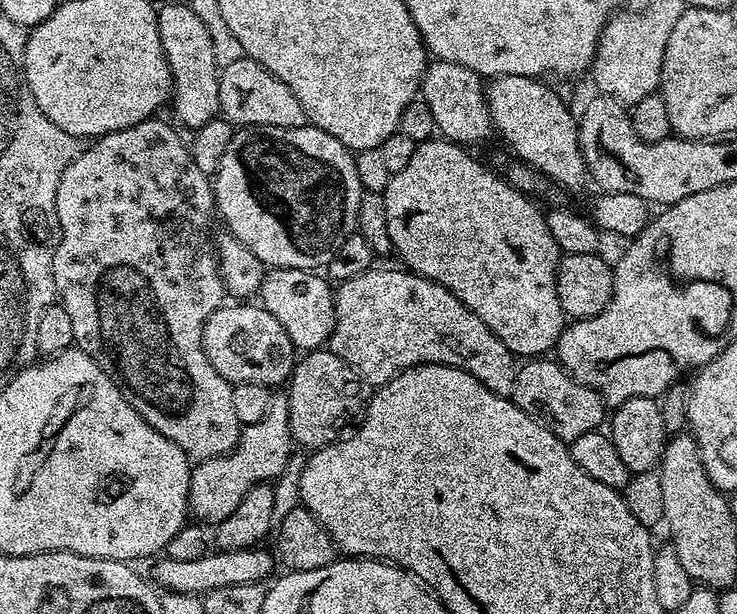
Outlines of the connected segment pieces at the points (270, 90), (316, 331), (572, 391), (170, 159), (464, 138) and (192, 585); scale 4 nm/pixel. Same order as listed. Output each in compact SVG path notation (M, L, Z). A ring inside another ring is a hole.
M247 58L238 62L230 62L220 69L220 81L218 82L218 98L220 99L220 111L223 119L231 120L236 126L282 126L283 128L300 128L306 122L302 102L294 98L290 86L286 86L270 70L266 70L257 60Z
M268 268L260 281L259 303L290 334L296 350L320 350L332 339L336 321L336 293L319 271L311 268Z
M552 358L525 359L516 369L514 390L510 399L513 404L518 406L518 410L530 414L530 418L534 418L539 424L546 426L546 430L550 430L550 434L554 434L558 439L565 442L582 438L582 434L597 431L601 427L600 423L603 420L605 423L606 420L606 412L604 416L604 411L606 411L604 399L590 386L578 382L560 363Z
M161 118L143 120L129 128L93 139L92 144L83 149L80 155L66 166L56 191L56 213L60 222L58 243L54 250L52 277L56 283L56 294L59 303L63 304L66 314L70 314L70 322L74 325L75 347L85 352L100 369L110 377L122 390L126 402L142 414L142 418L158 434L166 434L170 442L177 444L188 455L189 461L199 462L206 458L224 456L238 442L242 425L234 415L230 394L232 385L214 366L210 366L210 358L206 358L206 350L202 346L202 330L206 326L206 318L214 314L220 305L225 303L226 289L224 279L220 277L220 262L212 236L212 216L214 220L214 184L209 176L202 174L198 166L194 166L192 149L166 121Z
M438 59L429 63L424 71L424 79L420 82L419 95L426 102L426 106L430 106L437 133L443 139L461 146L472 146L468 144L480 144L488 135L493 135L492 119L484 97L485 87L485 81L479 74L474 70L466 70L466 66Z
M257 546L238 550L212 550L202 558L194 558L194 562L174 562L167 558L160 558L155 561L157 564L154 584L157 589L164 592L177 592L199 597L203 597L205 592L218 590L222 586L259 584L273 575L271 572L274 556L269 549L268 552L264 546Z

